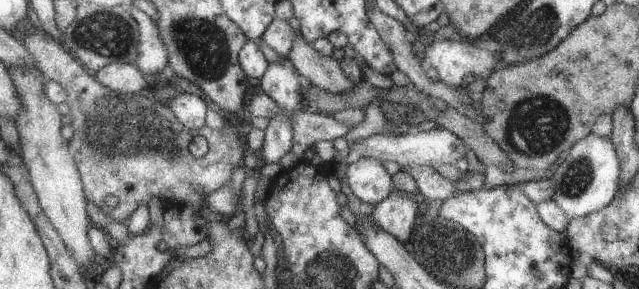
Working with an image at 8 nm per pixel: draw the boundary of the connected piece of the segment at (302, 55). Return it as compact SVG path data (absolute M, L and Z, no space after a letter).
M293 16L287 22L295 28L295 32L298 34L294 49L291 50L288 57L294 62L300 74L308 78L314 85L336 95L344 95L357 86L356 82L345 74L339 61L319 52L302 35L302 24L297 17Z

